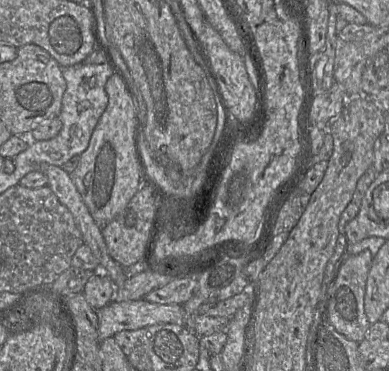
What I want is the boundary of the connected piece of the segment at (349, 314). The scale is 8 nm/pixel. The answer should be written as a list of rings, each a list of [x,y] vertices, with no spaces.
[[[364,250],[356,255],[348,255],[340,266],[335,282],[328,290],[329,296],[325,306],[324,316],[327,325],[332,325],[337,332],[347,339],[361,342],[365,339],[366,332],[370,327],[365,313],[364,299],[368,273],[372,266],[372,254]]]

